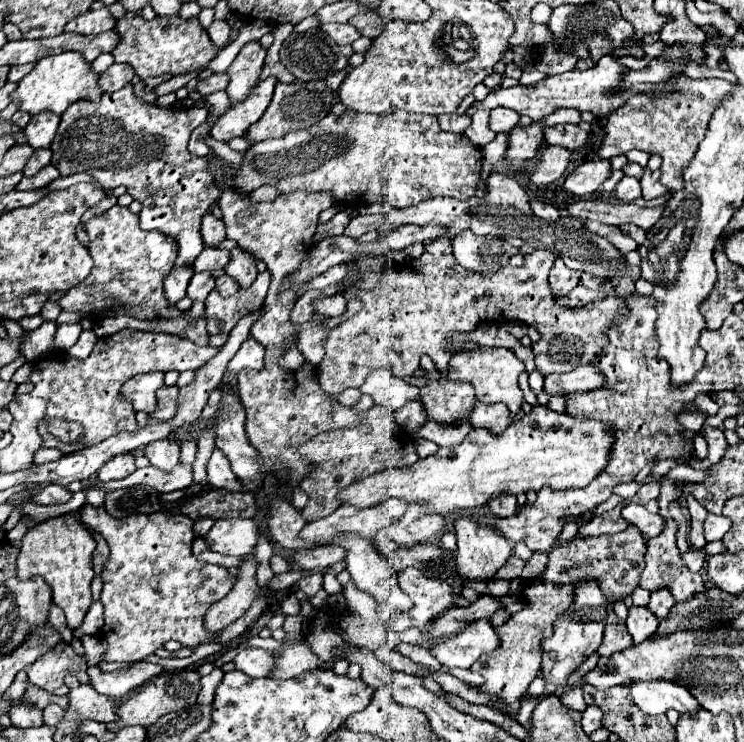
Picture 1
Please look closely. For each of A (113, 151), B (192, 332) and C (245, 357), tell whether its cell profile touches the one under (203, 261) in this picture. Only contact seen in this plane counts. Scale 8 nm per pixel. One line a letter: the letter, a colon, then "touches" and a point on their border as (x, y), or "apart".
A: touches (197, 255)
B: apart
C: apart

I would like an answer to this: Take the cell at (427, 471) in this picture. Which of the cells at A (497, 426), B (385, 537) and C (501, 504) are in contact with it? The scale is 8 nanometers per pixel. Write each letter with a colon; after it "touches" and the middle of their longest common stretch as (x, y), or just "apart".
A: touches (493, 433)
B: touches (426, 509)
C: touches (500, 494)

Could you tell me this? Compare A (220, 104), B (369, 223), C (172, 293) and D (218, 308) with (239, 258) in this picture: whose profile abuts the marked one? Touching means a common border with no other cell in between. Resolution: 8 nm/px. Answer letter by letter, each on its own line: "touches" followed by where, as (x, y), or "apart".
A: apart
B: apart
C: apart
D: touches (251, 283)

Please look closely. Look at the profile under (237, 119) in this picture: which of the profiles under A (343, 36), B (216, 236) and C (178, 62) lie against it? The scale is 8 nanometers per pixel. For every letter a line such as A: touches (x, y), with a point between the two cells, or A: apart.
A: apart
B: apart
C: apart

